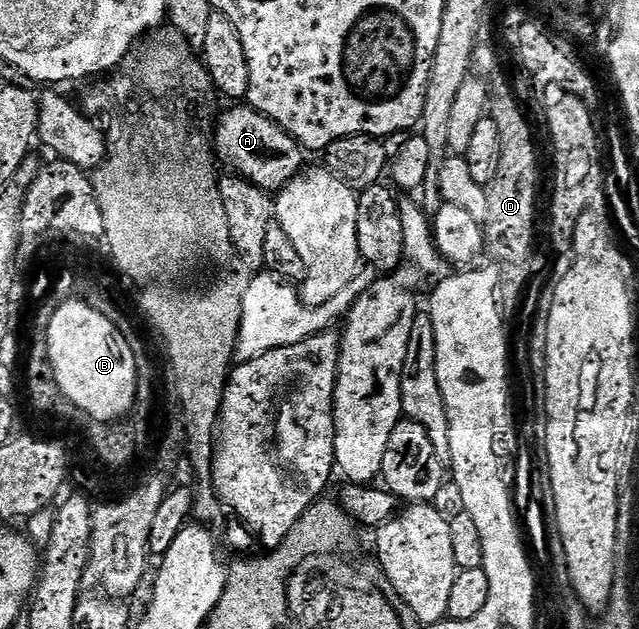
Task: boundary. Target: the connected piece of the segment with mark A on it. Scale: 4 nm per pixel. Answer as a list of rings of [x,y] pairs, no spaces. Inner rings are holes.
[[[232,105],[228,112],[216,123],[214,151],[225,159],[241,178],[255,184],[263,191],[275,193],[302,169],[305,152],[288,132],[283,131],[276,122],[260,114],[251,105]],[[244,106],[244,107],[240,107]]]

